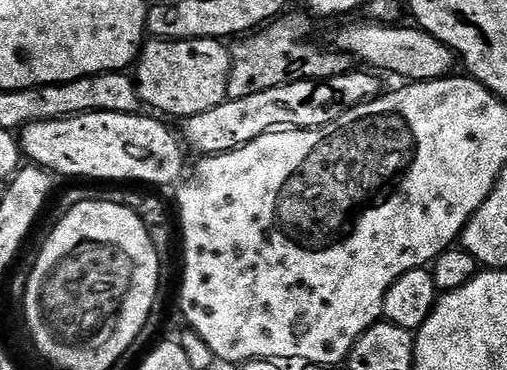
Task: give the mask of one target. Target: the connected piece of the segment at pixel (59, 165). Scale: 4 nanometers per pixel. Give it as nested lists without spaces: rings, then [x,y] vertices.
[[[139,112],[79,113],[76,117],[57,121],[35,121],[19,130],[20,151],[31,164],[53,175],[61,173],[64,177],[89,177],[92,181],[141,181],[144,185],[175,186],[185,176],[185,146],[173,130],[172,134],[163,125],[163,120],[140,116]]]

